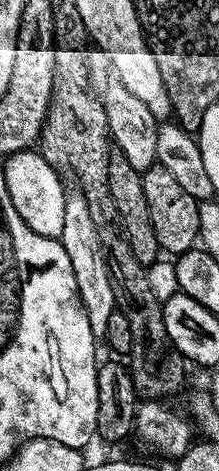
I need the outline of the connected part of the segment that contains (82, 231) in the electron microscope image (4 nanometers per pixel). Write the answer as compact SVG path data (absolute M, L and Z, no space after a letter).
M75 184L70 185L65 192L63 232L59 240L71 260L77 294L83 308L89 313L93 333L104 336L107 332L107 320L111 320L115 313L115 296L111 288L113 277L109 275L109 266L105 263L105 250L99 244L99 232L95 232L95 220L91 220L91 212L87 209L87 196L83 196L83 192Z

